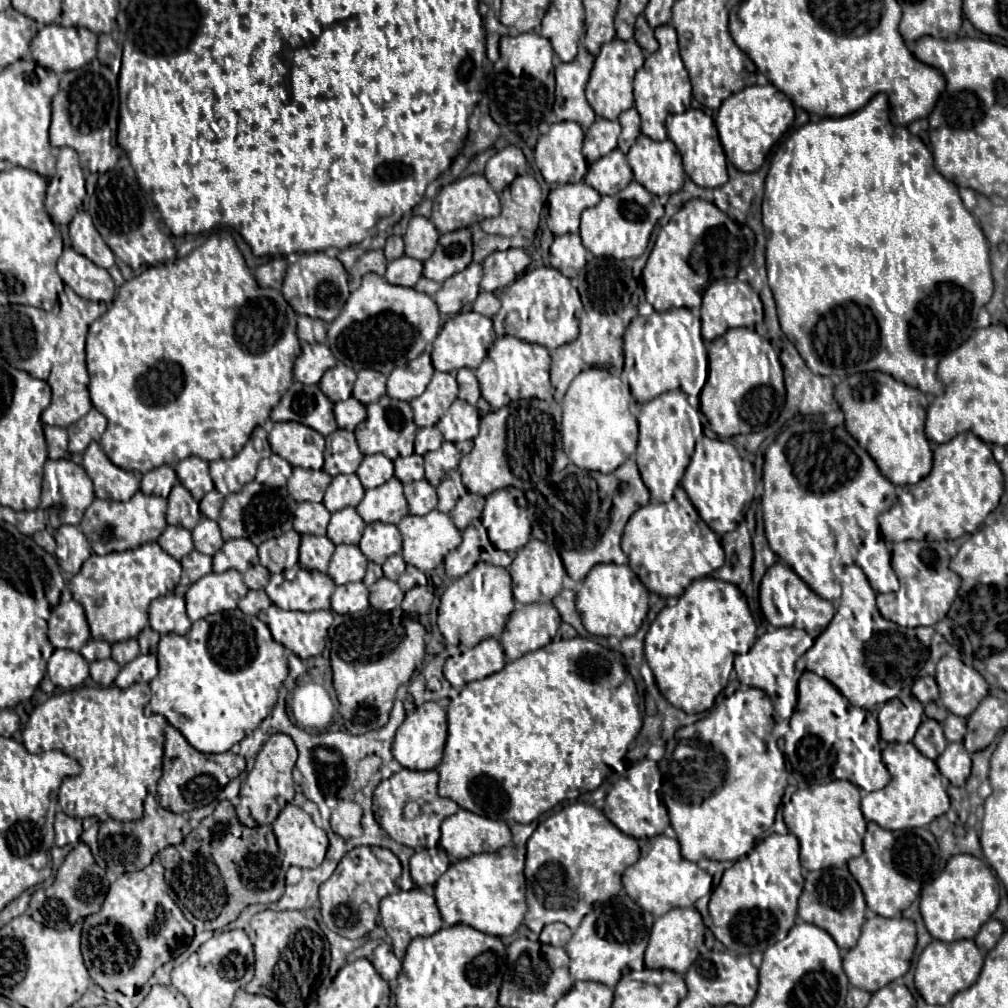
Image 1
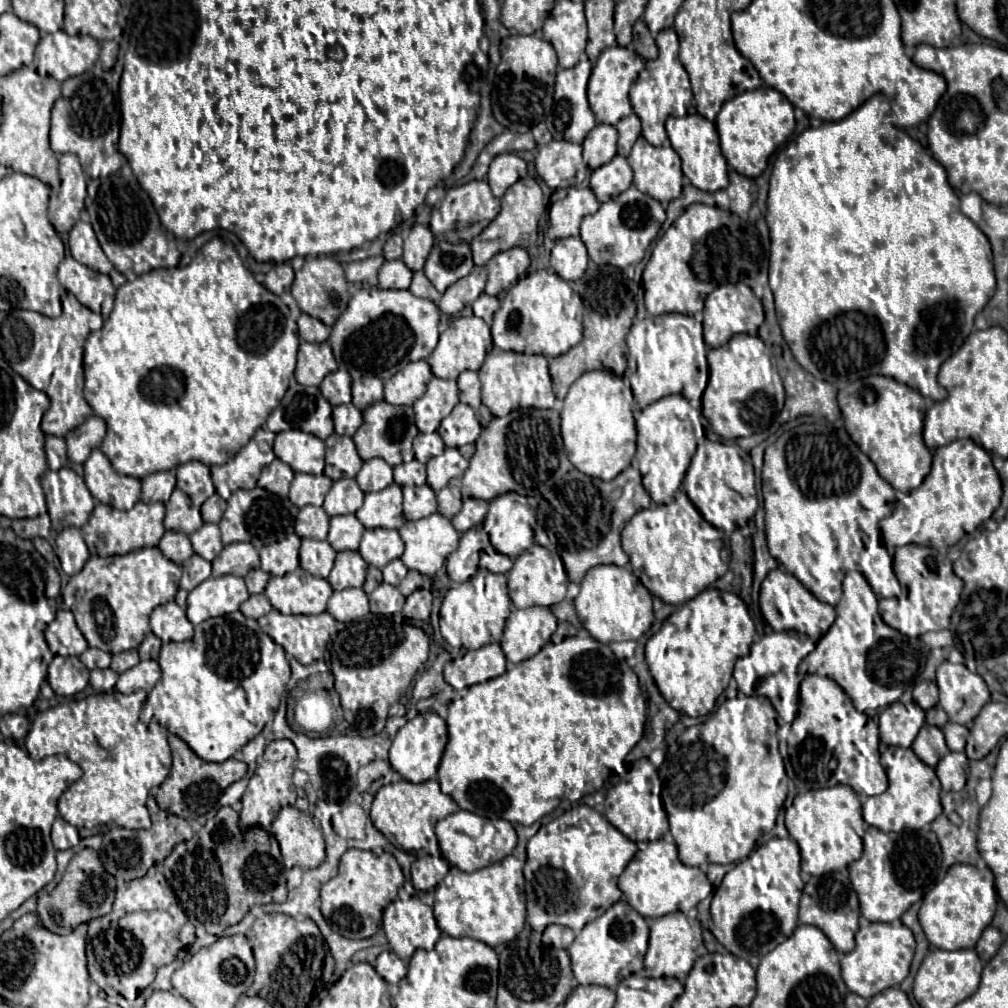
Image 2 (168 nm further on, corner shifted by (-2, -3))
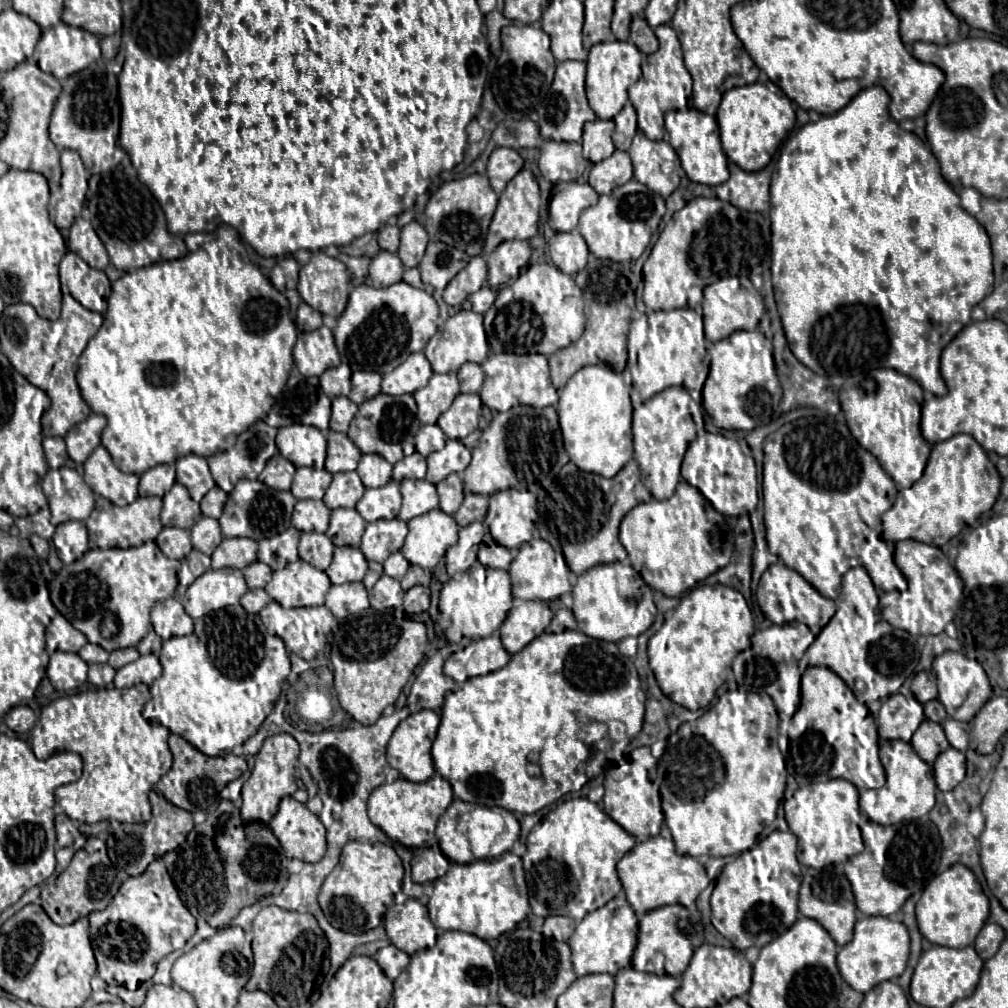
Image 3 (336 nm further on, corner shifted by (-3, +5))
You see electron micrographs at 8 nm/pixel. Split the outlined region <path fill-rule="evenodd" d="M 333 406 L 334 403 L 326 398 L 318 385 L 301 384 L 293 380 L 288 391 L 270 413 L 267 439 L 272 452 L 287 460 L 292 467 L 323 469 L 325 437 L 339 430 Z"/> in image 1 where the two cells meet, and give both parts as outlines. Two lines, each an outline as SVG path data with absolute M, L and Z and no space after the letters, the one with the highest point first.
M293 380L288 391L270 413L268 424L298 422L326 437L339 430L333 406L334 403L326 398L318 385L301 384Z
M275 422L268 431L272 452L292 467L323 469L325 437L322 434L298 422Z

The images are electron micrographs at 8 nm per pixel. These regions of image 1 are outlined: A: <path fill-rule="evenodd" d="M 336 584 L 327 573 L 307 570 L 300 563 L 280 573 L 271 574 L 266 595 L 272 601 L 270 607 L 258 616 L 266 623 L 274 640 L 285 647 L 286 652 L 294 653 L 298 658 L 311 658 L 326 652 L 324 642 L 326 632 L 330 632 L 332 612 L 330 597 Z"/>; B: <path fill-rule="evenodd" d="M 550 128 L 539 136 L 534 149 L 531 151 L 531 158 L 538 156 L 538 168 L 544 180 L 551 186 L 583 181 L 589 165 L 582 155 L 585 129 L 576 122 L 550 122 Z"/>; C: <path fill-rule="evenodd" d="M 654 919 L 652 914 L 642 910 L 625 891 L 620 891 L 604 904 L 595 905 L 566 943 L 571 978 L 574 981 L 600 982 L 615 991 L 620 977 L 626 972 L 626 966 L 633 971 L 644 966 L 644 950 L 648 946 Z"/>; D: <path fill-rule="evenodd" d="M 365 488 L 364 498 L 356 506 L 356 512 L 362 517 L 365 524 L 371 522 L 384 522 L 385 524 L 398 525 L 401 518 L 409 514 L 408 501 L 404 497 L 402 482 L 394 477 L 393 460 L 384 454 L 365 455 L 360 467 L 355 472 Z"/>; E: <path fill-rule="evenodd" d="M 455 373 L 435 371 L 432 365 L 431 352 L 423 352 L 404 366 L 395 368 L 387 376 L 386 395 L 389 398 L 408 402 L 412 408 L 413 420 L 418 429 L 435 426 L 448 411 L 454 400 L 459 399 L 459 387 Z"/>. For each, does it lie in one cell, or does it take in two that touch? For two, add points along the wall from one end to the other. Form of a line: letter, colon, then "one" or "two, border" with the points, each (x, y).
A: two, border (272, 603), (283, 609), (292, 610), (313, 611), (329, 609)
B: one
C: one
D: two, border (393, 477), (390, 477), (381, 485), (365, 490)
E: two, border (435, 371), (423, 391), (408, 402)

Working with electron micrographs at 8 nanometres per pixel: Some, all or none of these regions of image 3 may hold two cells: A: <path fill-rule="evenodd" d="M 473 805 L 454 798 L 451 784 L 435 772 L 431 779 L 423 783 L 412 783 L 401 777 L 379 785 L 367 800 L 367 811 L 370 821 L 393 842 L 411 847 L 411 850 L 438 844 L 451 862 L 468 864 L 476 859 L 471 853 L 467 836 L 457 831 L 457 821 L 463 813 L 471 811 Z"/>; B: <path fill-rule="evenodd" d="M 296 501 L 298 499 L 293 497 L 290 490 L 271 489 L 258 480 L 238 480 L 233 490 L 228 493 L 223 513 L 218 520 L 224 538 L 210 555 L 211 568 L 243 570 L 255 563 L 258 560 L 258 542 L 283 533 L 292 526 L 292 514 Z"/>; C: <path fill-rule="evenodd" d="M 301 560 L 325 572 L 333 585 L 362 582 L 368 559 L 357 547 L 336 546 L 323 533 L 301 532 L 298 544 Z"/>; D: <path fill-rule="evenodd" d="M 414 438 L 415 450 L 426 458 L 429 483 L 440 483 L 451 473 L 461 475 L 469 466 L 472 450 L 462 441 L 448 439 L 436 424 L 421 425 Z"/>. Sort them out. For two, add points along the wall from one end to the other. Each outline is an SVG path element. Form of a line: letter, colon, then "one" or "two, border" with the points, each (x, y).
A: two, border (454, 798), (436, 821), (434, 834), (435, 840), (438, 843)
B: two, border (224, 538), (241, 536), (257, 542)
C: two, border (335, 545), (331, 562), (325, 571)
D: two, border (448, 439), (440, 449), (434, 450), (426, 458)

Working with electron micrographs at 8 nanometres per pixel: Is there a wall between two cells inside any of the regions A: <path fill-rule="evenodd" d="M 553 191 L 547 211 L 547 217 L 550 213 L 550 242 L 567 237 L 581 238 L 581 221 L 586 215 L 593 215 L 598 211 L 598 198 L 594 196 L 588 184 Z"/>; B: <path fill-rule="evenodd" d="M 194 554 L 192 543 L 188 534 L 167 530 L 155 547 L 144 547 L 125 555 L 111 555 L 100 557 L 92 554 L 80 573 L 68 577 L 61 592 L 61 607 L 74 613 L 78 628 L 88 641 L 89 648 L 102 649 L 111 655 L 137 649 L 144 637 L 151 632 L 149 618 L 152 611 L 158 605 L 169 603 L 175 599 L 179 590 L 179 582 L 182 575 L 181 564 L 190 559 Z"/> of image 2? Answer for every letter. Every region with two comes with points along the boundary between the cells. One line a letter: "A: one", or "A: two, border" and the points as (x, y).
A: one
B: two, border (157, 546), (167, 558), (180, 565)

